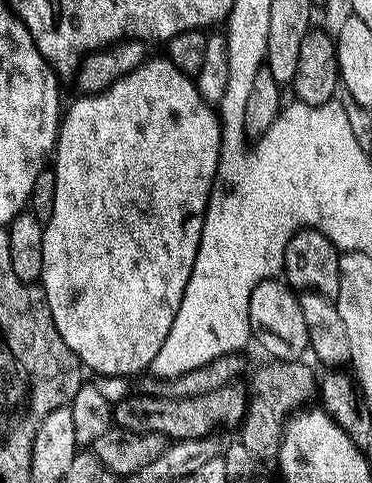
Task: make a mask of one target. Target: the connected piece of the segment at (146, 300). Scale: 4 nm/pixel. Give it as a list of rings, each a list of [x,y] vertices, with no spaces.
[[[167,58],[146,59],[144,64],[131,70],[131,74],[107,86],[107,90],[94,96],[78,95],[76,99],[70,108],[68,105],[64,109],[61,126],[57,130],[55,155],[51,160],[55,174],[55,210],[51,210],[51,218],[43,224],[43,274],[39,284],[45,290],[55,330],[59,330],[63,342],[71,346],[73,353],[81,359],[88,371],[90,368],[91,371],[98,372],[98,377],[101,378],[136,377],[152,365],[155,354],[159,354],[159,346],[166,344],[167,330],[174,328],[175,314],[179,314],[179,302],[183,302],[183,294],[195,266],[195,254],[199,250],[199,238],[203,234],[204,209],[213,189],[217,163],[221,157],[221,118],[214,105],[200,96],[194,77],[183,74],[183,70],[176,68]]]

